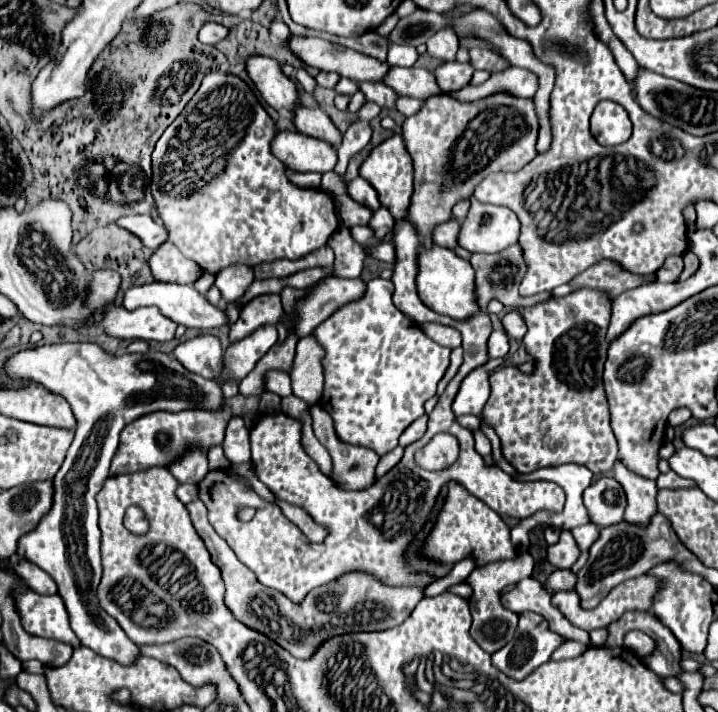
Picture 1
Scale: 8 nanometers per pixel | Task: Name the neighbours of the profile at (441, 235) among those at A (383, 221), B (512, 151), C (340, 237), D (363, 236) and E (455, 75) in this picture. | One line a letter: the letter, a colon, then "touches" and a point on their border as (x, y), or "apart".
A: apart
B: touches (434, 228)
C: apart
D: apart
E: apart

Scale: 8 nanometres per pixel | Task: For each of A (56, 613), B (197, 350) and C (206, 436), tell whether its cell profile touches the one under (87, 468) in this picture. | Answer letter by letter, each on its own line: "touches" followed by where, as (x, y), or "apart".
A: touches (68, 618)
B: touches (192, 371)
C: touches (155, 411)

